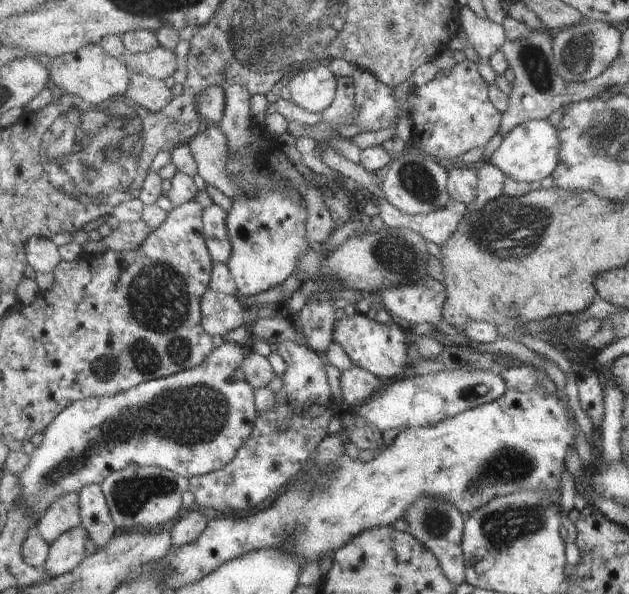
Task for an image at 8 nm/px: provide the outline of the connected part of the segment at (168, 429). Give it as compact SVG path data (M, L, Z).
M227 342L215 348L205 363L195 369L142 383L113 397L95 396L75 401L59 413L46 429L42 444L30 455L29 467L18 477L21 488L16 500L20 498L29 515L37 519L63 495L80 494L87 486L101 485L113 472L131 464L159 466L187 479L221 471L254 435L258 421L253 397L255 389L243 373L249 350L248 345Z

